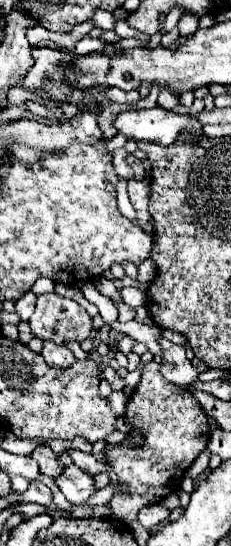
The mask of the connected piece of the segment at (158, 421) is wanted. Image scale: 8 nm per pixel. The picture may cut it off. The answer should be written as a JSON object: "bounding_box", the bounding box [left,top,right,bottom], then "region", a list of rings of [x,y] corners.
{"bounding_box":[106,362,210,524],"region":[[[148,362],[144,366],[144,374],[126,406],[126,420],[132,424],[132,430],[140,430],[144,434],[144,444],[136,448],[110,448],[106,452],[106,460],[110,470],[118,474],[118,480],[130,488],[128,494],[118,494],[110,500],[110,512],[116,520],[130,524],[136,520],[140,508],[160,502],[180,488],[184,472],[208,446],[210,424],[188,388],[180,388],[164,380],[158,362]]]}

